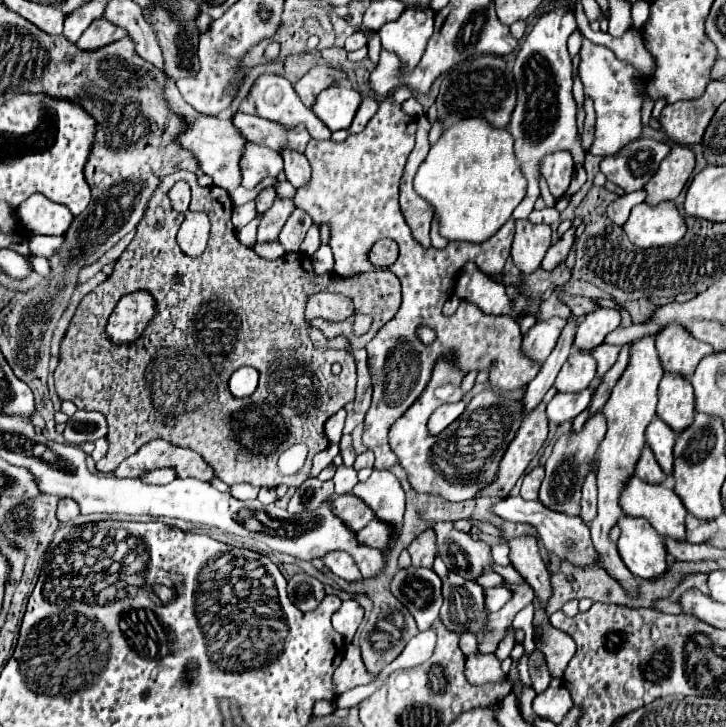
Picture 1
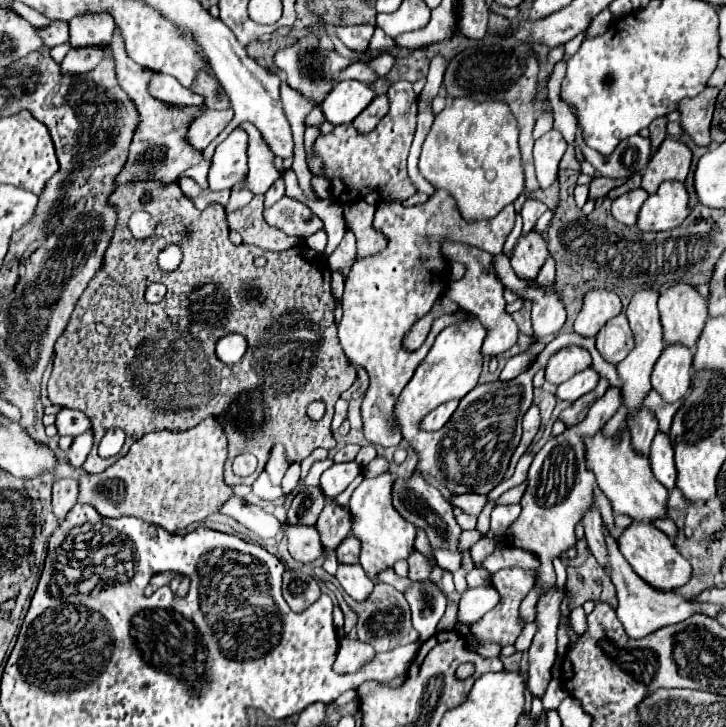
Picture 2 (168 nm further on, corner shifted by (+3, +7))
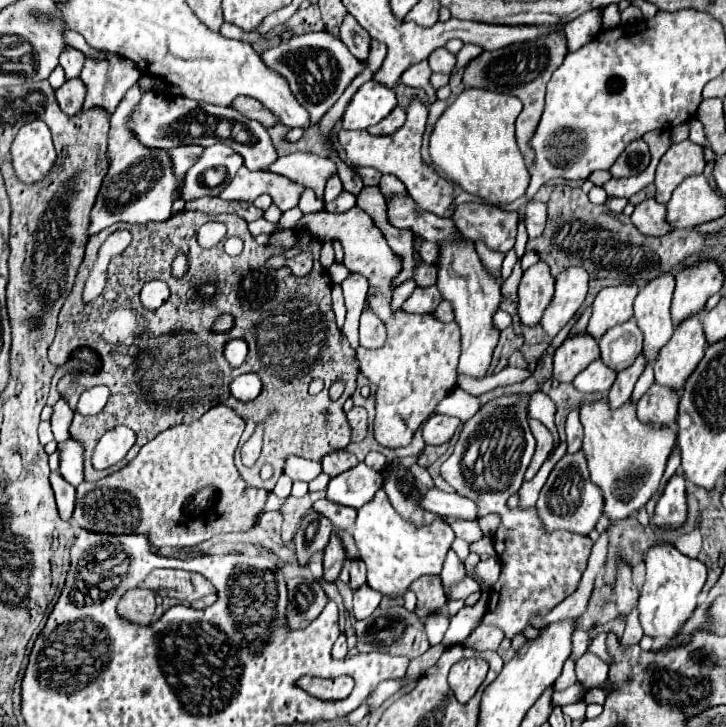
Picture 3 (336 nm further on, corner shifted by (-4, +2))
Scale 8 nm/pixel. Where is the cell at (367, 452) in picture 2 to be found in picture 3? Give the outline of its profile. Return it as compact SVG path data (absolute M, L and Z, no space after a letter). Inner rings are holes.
M371 451L371 453L367 455L365 463L367 463L369 467L373 467L375 471L383 471L385 465L387 465L387 459L385 459L385 455L381 455L381 453L377 453L377 451Z

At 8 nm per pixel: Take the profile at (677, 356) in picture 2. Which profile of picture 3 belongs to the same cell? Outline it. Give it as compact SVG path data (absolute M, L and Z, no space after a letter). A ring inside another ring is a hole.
M699 315L683 319L653 361L655 381L673 389L681 389L687 377L693 373L695 365L701 361L705 353L705 343L707 341Z

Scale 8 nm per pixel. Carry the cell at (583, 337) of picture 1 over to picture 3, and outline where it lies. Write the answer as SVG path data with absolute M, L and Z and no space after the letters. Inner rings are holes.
M635 283L601 289L593 301L593 315L587 333L599 341L607 329L629 321L633 317L633 299L637 293L639 287Z

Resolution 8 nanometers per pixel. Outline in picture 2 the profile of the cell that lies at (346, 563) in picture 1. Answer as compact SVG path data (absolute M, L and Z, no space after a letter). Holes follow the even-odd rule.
M338 564L336 578L342 588L356 600L364 600L364 596L368 596L368 592L374 588L374 582L366 576L360 564Z

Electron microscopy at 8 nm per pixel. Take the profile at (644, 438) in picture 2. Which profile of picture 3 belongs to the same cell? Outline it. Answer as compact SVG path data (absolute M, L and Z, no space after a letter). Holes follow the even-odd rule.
M653 383L649 391L637 401L637 415L643 423L673 425L677 417L677 403L681 391Z

